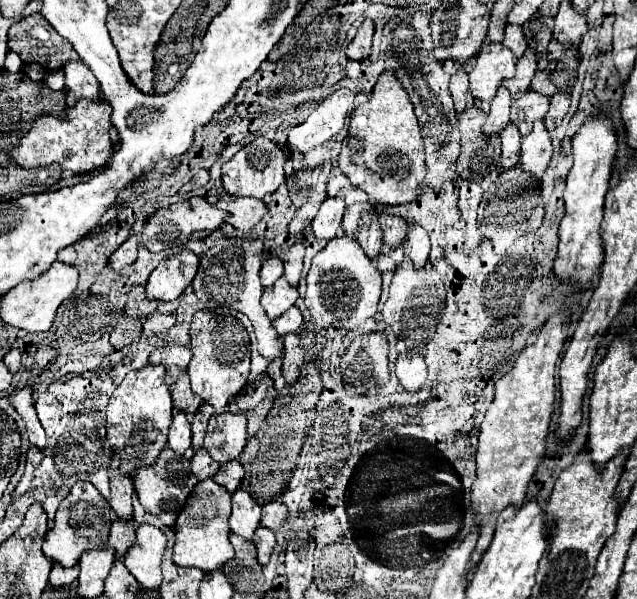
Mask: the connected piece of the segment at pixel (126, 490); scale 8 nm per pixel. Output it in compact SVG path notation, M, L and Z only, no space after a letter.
M113 457L111 465L109 465L109 481L111 481L111 499L109 505L115 509L115 513L121 519L131 519L133 517L133 507L131 507L131 499L133 499L133 481L131 477L123 475L119 471L119 459Z

